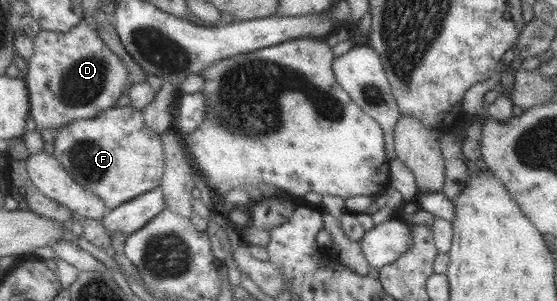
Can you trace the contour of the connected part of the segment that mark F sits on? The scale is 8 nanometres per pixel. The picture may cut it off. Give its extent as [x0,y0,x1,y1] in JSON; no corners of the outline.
[52,105,164,210]

